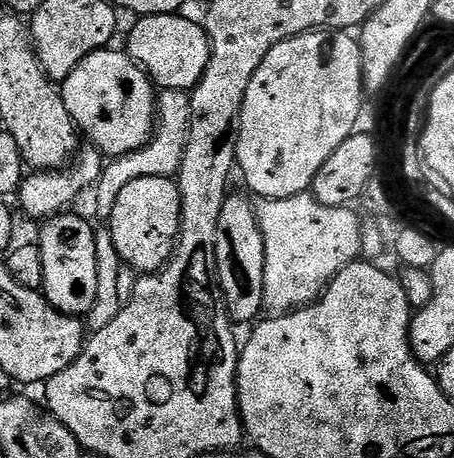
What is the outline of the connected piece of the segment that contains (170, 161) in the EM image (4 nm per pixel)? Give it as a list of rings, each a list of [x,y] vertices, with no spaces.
[[[179,89],[158,90],[156,96],[157,113],[153,136],[139,150],[110,158],[102,166],[101,178],[95,184],[97,211],[101,214],[102,220],[109,220],[119,193],[123,193],[123,189],[127,189],[127,185],[131,181],[139,181],[143,177],[173,179],[181,169],[183,153],[189,140],[189,122],[191,121],[190,92],[180,91]]]

